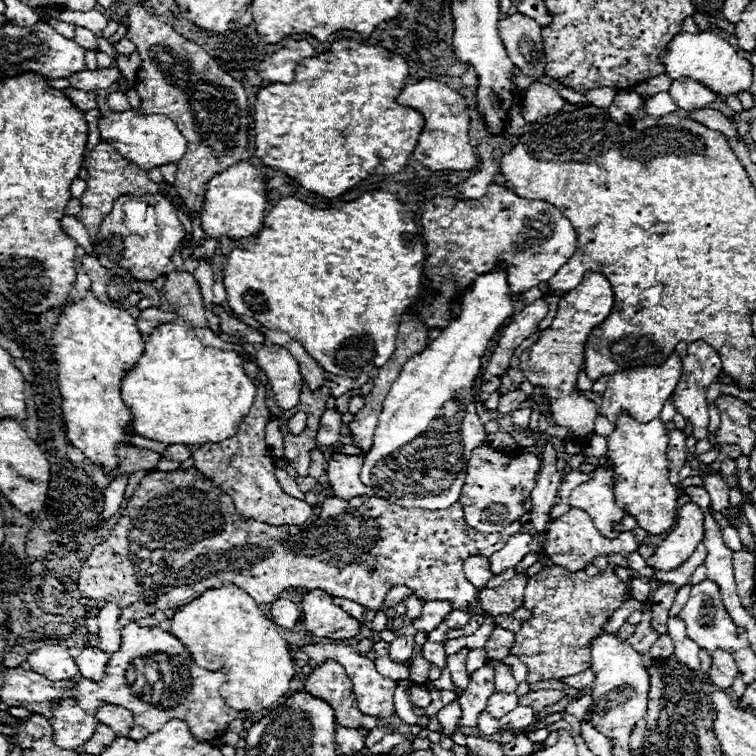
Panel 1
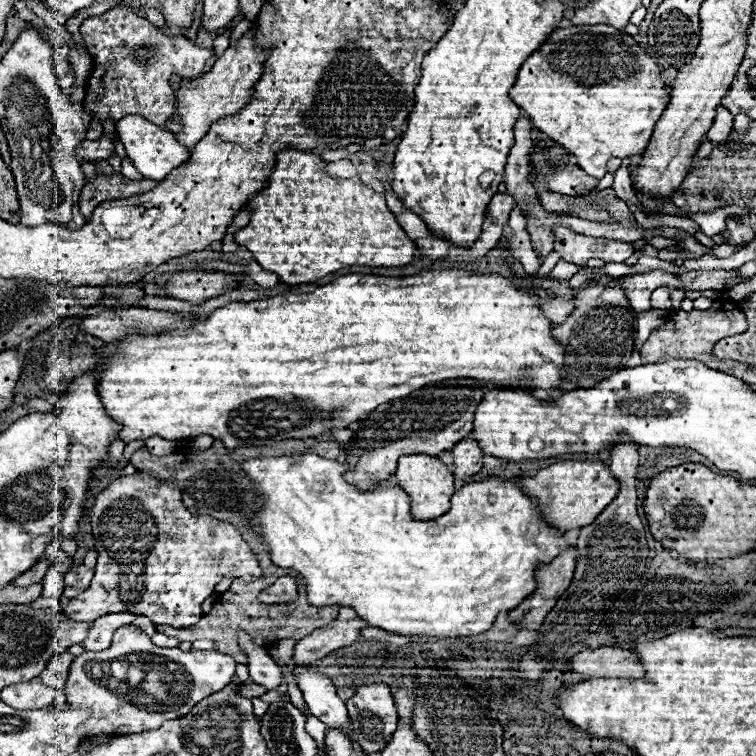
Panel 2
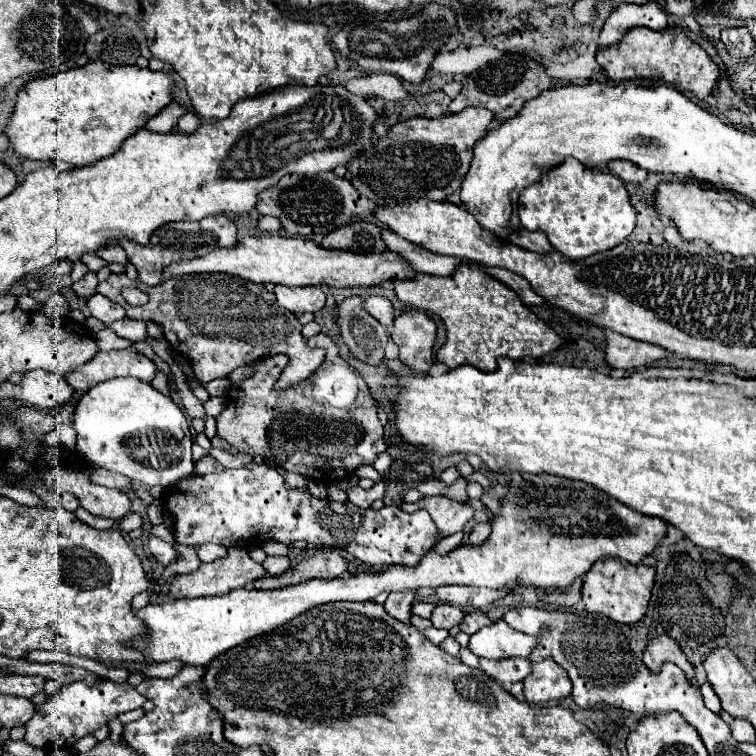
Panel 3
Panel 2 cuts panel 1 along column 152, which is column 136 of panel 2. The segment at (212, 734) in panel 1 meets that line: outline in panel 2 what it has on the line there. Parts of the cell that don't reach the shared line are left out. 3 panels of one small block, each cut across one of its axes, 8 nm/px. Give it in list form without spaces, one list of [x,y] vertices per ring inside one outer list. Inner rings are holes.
[[[130,624],[114,632],[110,648],[102,652],[82,652],[74,658],[64,694],[72,708],[88,708],[92,712],[78,728],[80,740],[90,740],[158,730],[162,722],[182,718],[202,698],[222,690],[232,680],[234,672],[236,662],[228,654],[214,650],[184,652],[180,648],[160,648],[150,636]]]

